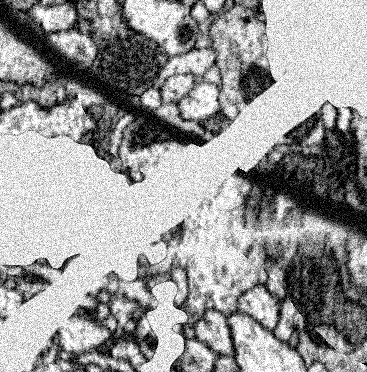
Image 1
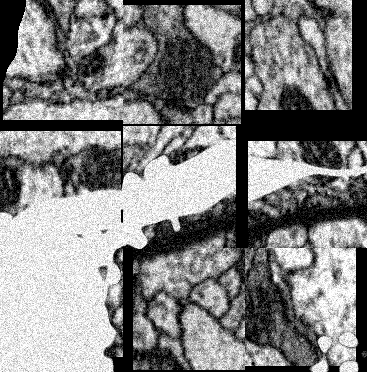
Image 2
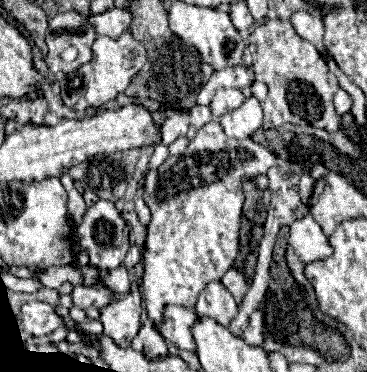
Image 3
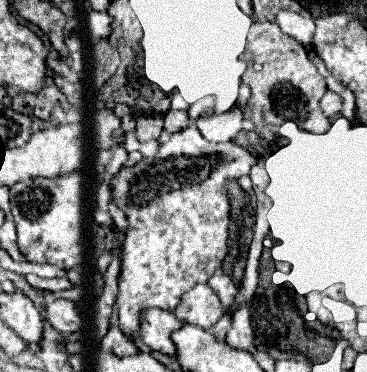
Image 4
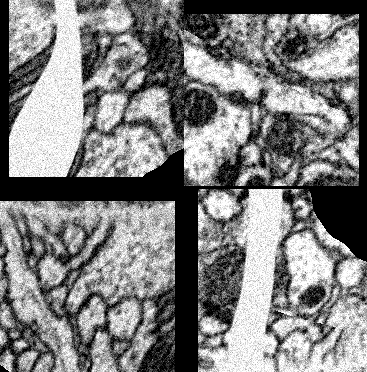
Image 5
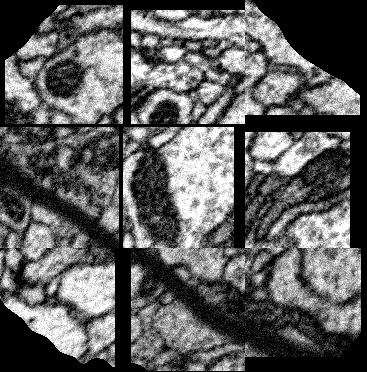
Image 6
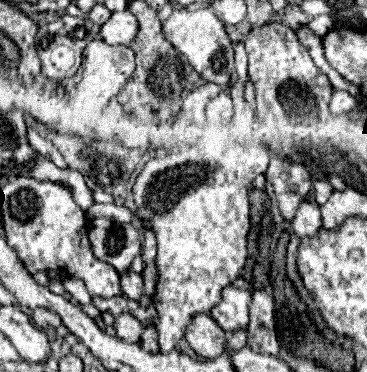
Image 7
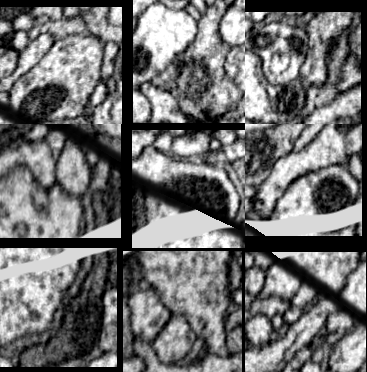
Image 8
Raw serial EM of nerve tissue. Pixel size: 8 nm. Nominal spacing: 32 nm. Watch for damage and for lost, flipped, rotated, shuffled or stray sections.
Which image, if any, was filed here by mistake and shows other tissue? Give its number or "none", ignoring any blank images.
none

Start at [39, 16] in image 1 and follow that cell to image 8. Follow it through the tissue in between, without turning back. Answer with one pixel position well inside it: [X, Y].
[234, 29]

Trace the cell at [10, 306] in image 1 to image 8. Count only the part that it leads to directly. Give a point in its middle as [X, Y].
[348, 354]

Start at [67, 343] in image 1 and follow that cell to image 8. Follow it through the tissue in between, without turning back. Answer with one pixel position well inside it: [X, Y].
[340, 322]

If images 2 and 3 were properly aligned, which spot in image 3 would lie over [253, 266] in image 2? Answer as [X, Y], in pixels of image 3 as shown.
[274, 262]

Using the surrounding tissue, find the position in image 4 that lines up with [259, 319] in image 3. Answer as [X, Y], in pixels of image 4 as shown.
[246, 320]

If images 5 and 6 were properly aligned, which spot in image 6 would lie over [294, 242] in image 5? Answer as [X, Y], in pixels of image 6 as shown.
[67, 280]

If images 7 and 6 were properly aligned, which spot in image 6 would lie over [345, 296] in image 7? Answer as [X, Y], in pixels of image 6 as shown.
[345, 229]

